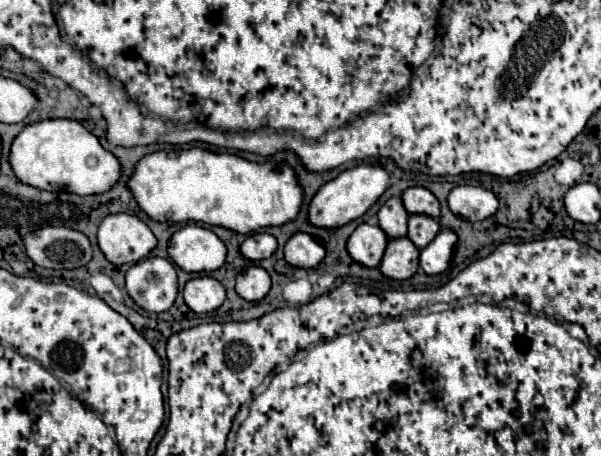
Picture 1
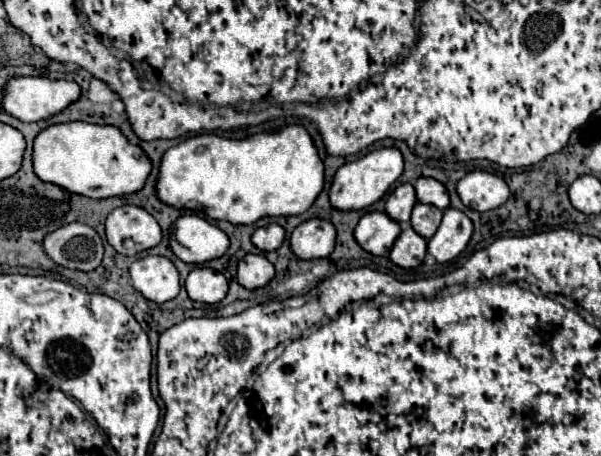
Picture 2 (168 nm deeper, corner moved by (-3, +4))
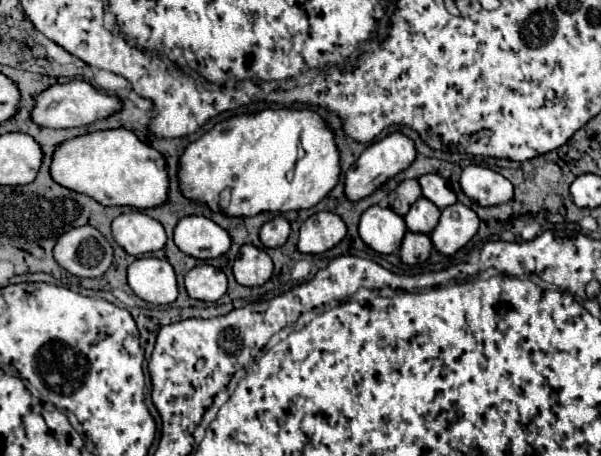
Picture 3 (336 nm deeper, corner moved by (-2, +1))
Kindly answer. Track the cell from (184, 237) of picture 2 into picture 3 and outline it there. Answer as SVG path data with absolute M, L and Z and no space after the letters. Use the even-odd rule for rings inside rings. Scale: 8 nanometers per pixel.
M186 216L178 220L174 228L174 242L180 252L196 260L218 258L230 248L228 232L204 216Z

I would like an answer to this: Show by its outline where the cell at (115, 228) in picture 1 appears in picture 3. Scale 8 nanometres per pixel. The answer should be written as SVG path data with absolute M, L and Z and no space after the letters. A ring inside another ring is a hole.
M138 210L114 218L112 238L132 256L162 250L166 244L166 232L162 224Z

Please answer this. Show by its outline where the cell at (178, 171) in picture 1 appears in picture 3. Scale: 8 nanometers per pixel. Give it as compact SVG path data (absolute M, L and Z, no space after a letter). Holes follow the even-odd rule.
M262 110L248 116L232 116L216 124L178 158L178 188L184 198L216 210L222 190L230 190L226 216L246 218L260 212L290 212L316 206L340 178L340 156L334 134L310 110ZM294 146L304 146L304 158L296 160ZM288 172L294 172L288 180Z

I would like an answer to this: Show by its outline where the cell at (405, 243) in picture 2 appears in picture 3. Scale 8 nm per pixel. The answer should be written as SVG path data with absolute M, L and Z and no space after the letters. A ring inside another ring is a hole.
M406 232L400 248L400 258L404 264L418 264L430 256L430 250L432 250L430 236Z

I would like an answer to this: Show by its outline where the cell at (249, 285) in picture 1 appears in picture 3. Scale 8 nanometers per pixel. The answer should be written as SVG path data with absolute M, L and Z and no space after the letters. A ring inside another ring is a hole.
M242 246L232 266L234 278L242 286L262 286L272 276L270 256L254 246Z

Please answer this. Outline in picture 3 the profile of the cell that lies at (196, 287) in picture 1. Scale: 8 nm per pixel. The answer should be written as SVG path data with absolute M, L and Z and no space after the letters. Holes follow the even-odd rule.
M208 264L192 268L186 274L184 284L188 296L202 302L216 302L226 294L226 274Z

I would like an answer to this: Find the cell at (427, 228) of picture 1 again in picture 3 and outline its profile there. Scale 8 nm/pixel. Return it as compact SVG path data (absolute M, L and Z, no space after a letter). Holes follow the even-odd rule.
M418 198L412 204L410 212L404 216L404 220L406 220L406 226L410 232L430 234L440 220L440 210L434 204L430 204L430 200Z

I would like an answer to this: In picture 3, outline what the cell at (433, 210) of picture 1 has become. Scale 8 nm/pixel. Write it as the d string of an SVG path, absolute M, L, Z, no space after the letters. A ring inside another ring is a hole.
M426 174L418 178L424 198L428 198L432 204L436 204L440 210L456 202L456 194L448 186L448 182L438 174Z

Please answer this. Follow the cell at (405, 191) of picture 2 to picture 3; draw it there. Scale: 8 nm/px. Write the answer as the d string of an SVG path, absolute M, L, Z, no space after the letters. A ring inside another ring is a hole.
M404 180L394 192L390 192L390 208L400 214L406 216L406 212L410 210L410 206L422 196L422 188L418 184L418 180Z

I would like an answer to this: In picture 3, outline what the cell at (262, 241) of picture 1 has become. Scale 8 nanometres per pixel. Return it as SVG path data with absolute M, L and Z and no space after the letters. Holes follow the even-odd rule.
M276 216L262 226L260 242L266 248L278 248L288 240L288 234L290 234L290 224L282 216Z

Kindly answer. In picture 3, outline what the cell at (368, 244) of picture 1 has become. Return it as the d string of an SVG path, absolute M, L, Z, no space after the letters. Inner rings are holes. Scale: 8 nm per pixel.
M372 206L362 214L358 234L372 250L380 254L392 254L400 248L402 236L406 234L406 224L404 218L394 210Z

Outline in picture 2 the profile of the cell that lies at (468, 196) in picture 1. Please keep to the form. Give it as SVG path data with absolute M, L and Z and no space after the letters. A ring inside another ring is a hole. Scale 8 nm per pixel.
M469 171L457 183L457 193L463 205L479 213L501 207L509 199L507 183L501 177L487 171Z

